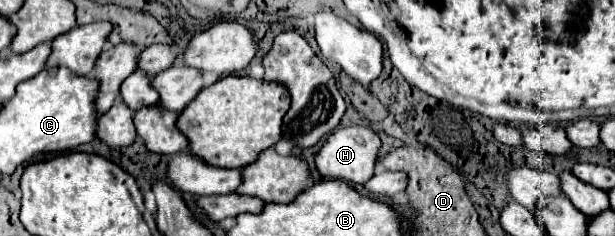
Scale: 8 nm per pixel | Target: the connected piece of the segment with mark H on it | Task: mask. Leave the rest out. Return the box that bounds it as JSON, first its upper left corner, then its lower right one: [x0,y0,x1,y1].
[315,126,381,184]

